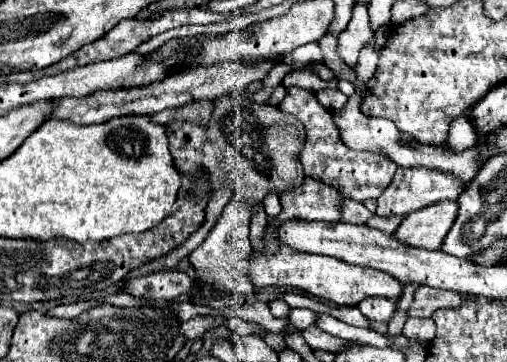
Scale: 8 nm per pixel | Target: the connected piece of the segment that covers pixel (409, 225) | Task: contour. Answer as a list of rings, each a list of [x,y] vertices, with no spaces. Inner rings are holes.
[[[445,200],[441,204],[431,204],[429,208],[405,216],[393,236],[399,242],[405,242],[413,248],[439,250],[447,232],[453,226],[455,216],[457,216],[457,202]]]

